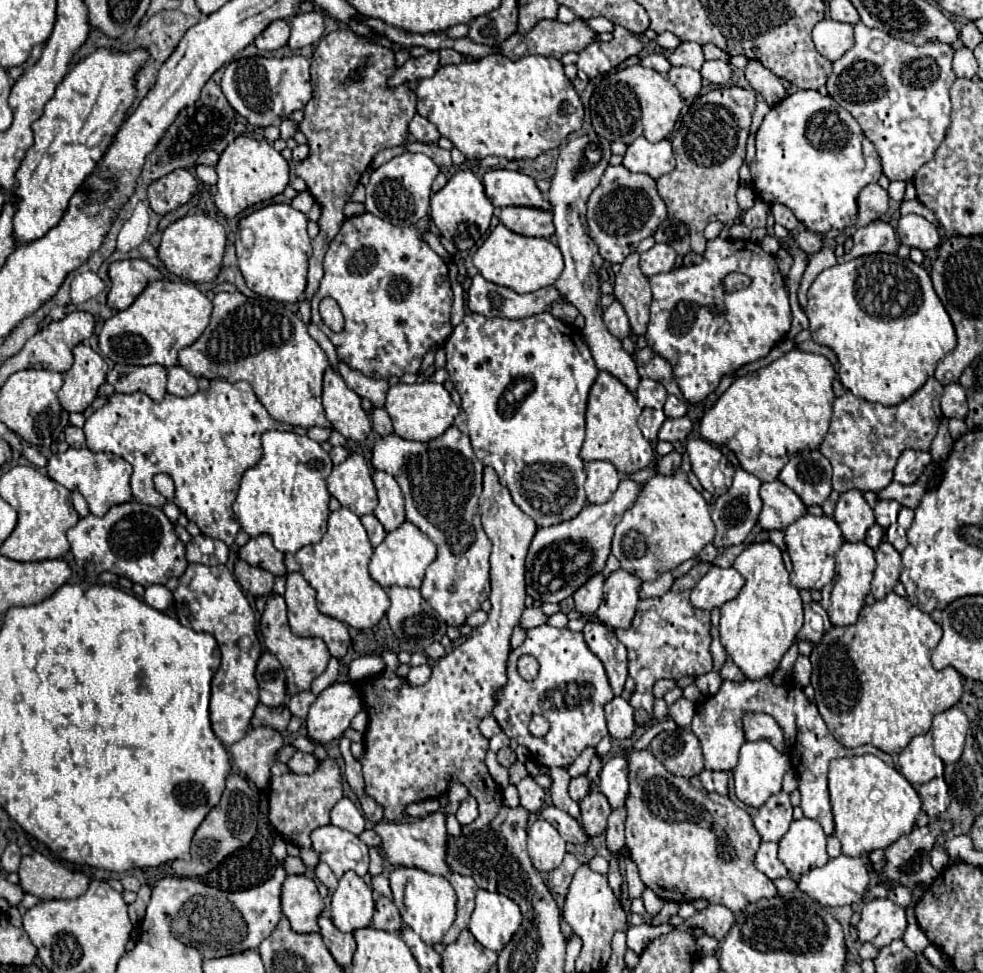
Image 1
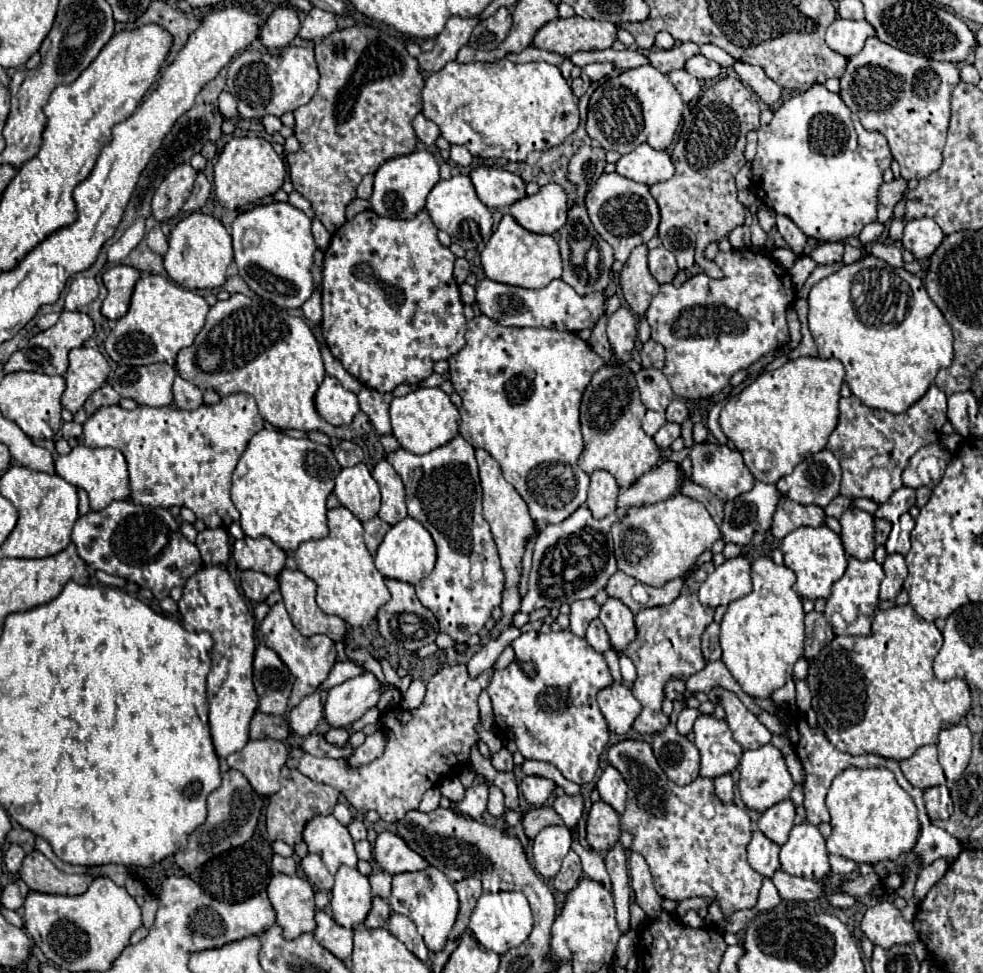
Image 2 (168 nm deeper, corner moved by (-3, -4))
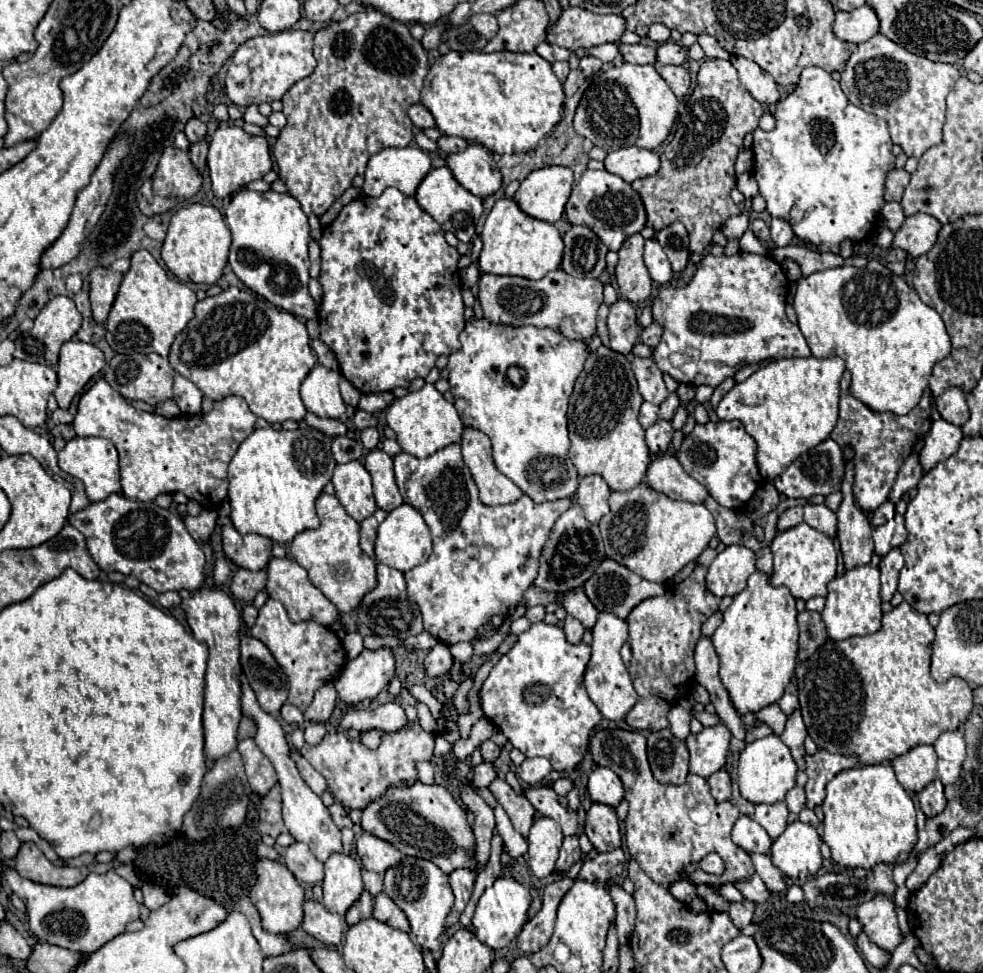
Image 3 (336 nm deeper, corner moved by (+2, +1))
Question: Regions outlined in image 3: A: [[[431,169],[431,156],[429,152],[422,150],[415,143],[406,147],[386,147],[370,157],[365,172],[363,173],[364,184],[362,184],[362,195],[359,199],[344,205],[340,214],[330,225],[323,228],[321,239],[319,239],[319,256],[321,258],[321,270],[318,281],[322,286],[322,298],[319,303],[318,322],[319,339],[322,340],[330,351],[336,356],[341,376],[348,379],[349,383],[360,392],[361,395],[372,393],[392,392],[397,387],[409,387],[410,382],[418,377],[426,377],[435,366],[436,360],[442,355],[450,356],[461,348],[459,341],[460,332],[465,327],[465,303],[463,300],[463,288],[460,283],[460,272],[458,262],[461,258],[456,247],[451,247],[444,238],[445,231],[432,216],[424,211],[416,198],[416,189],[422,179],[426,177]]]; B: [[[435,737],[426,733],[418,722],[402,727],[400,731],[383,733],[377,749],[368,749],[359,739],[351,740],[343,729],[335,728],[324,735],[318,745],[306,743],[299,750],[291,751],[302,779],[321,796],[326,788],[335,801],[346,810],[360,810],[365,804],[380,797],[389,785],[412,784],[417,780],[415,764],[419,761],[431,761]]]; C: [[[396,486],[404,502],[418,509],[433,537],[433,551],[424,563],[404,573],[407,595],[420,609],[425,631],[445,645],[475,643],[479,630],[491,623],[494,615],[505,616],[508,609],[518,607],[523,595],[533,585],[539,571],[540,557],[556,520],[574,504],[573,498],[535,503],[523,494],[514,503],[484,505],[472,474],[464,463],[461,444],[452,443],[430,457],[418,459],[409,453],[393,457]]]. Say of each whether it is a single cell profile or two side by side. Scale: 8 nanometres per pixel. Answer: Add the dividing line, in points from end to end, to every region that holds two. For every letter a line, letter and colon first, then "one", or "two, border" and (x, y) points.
A: two, border (362, 195), (378, 196), (388, 186), (394, 186), (405, 194), (412, 196)
B: two, border (299, 750), (323, 776), (327, 787)
C: one

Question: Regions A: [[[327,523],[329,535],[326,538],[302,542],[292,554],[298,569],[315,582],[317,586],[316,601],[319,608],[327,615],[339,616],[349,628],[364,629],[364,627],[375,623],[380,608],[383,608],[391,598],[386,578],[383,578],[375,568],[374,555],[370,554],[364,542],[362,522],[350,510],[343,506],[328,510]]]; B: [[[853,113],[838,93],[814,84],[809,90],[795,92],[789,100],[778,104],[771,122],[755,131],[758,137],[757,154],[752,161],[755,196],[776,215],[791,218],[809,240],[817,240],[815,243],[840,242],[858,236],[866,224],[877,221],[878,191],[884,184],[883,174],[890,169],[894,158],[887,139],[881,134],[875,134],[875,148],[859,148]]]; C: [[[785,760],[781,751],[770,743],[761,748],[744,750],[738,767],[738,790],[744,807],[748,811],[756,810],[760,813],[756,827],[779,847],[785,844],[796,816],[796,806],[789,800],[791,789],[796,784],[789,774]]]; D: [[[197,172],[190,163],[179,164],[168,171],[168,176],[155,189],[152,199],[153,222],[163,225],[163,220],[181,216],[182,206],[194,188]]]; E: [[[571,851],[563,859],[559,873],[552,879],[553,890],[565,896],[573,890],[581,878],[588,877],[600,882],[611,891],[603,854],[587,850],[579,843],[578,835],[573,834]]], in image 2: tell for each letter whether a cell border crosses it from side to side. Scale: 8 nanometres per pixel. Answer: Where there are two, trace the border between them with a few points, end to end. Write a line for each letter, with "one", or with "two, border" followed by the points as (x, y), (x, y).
A: one
B: one
C: two, border (788, 799), (783, 799), (760, 813)
D: one
E: two, border (573, 849), (580, 860), (584, 876)

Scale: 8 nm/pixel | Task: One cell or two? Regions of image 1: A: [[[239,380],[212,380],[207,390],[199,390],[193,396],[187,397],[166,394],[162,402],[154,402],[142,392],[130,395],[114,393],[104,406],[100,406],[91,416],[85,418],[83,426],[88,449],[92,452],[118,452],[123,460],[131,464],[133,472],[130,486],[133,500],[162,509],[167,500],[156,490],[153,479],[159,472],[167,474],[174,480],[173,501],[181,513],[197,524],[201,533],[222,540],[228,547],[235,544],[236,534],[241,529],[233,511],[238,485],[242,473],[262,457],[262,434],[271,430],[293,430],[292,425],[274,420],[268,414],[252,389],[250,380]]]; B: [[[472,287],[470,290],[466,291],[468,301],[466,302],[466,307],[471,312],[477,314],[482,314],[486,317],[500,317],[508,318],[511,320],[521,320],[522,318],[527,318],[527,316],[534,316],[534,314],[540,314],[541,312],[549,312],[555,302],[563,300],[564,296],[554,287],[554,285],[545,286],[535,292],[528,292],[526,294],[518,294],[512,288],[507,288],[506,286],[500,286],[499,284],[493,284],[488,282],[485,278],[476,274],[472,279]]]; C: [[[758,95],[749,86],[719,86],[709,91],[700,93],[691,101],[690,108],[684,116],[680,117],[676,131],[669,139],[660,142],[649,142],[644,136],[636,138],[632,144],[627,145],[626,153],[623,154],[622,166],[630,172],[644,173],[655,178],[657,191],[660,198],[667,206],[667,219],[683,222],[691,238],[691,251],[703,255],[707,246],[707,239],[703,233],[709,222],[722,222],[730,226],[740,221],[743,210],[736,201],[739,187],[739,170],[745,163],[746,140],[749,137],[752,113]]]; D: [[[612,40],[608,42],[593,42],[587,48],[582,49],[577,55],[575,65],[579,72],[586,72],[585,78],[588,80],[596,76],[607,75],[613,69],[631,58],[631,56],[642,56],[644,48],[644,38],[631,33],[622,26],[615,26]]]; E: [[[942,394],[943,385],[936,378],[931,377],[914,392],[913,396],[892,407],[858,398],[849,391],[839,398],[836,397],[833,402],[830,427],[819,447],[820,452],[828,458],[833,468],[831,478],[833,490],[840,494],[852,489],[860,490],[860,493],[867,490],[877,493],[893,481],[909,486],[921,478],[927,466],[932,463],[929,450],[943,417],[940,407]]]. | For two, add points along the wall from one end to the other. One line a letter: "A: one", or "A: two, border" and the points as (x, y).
A: one
B: one
C: two, border (670, 138), (669, 141), (675, 166), (669, 172), (664, 173), (657, 181)
D: one
E: two, border (928, 451), (907, 448), (896, 460), (892, 471), (893, 480)

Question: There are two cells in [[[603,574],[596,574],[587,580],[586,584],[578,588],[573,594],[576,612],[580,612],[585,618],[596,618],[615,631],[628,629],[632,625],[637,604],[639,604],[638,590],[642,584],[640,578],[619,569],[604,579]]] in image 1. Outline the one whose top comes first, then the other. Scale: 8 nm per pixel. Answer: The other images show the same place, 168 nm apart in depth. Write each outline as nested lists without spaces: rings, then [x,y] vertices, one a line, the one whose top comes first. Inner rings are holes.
[[[619,569],[610,574],[603,586],[604,598],[595,618],[615,631],[632,625],[637,604],[640,578]]]
[[[600,573],[590,577],[590,580],[587,580],[586,584],[573,594],[576,612],[580,612],[585,618],[595,618],[596,612],[603,602],[605,579],[602,575]]]

